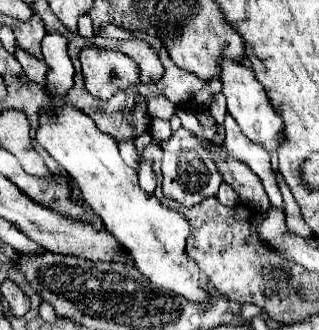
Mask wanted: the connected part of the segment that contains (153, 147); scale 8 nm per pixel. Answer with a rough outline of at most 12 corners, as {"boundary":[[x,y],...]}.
{"boundary":[[150,143],[141,160],[162,162],[163,150],[160,145]]}

